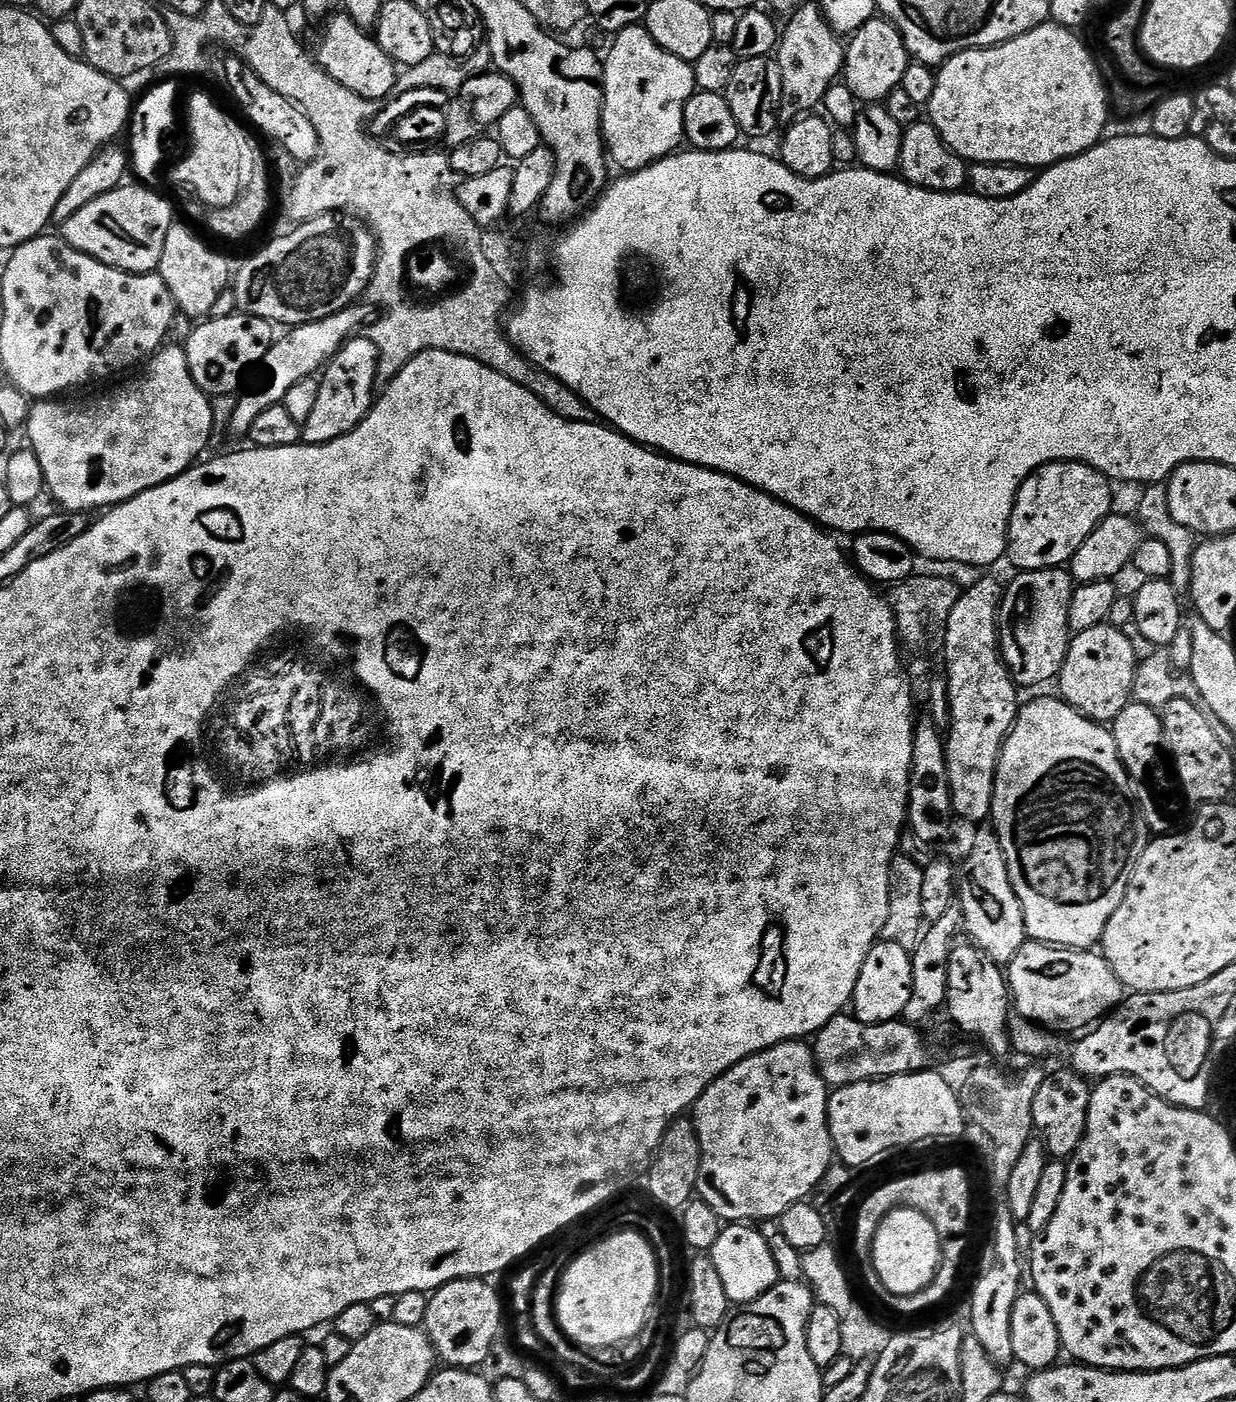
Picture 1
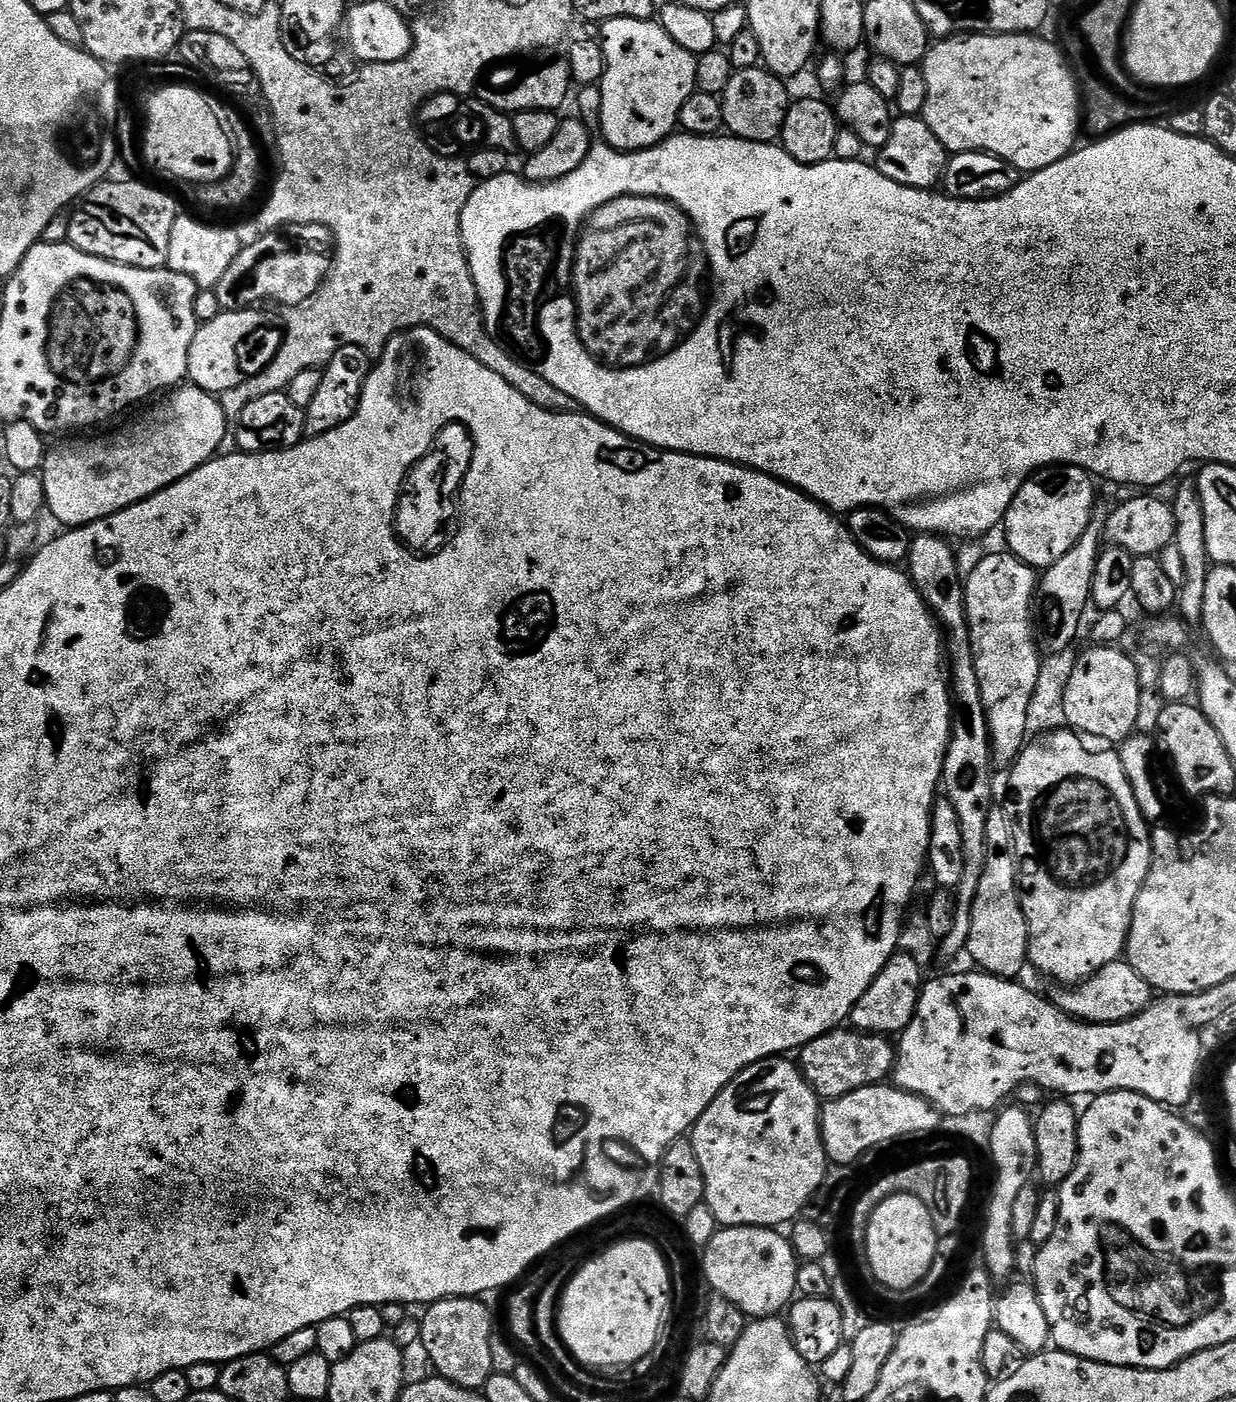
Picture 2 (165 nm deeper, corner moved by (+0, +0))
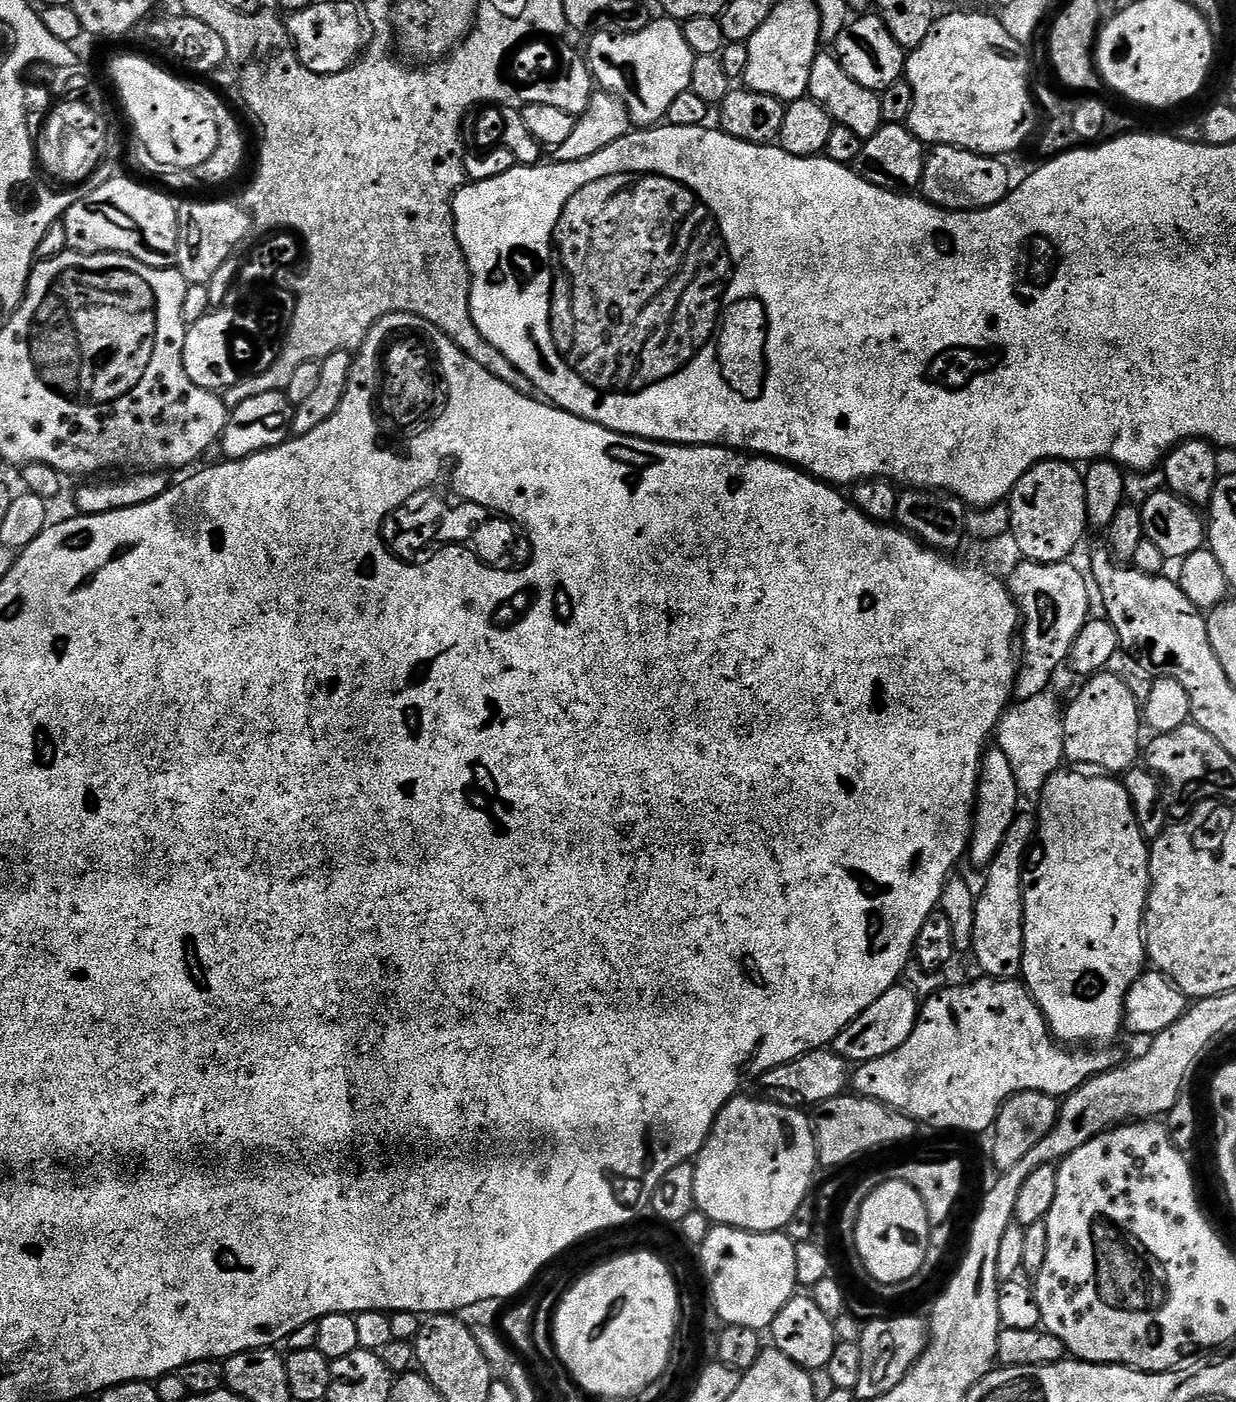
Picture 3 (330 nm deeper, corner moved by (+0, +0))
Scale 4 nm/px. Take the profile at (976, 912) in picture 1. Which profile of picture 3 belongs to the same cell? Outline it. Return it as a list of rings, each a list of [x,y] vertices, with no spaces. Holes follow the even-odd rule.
[[[1027,810],[1014,818],[998,854],[986,869],[988,881],[979,889],[977,914],[974,919],[971,955],[976,955],[976,964],[985,977],[993,980],[1014,980],[1020,976],[1024,953],[1024,881],[1026,857],[1038,832],[1038,820]]]

